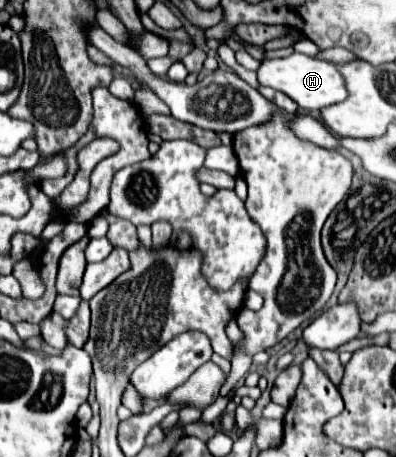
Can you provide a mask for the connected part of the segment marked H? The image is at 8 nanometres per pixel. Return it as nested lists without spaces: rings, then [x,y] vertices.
[[[293,52],[289,58],[263,60],[261,68],[257,70],[257,78],[263,86],[269,86],[273,90],[287,94],[291,100],[295,100],[299,104],[299,108],[303,108],[307,112],[319,112],[325,106],[333,106],[333,104],[345,102],[345,98],[349,98],[345,78],[341,78],[337,64],[313,58],[313,56],[297,54],[297,52]]]

